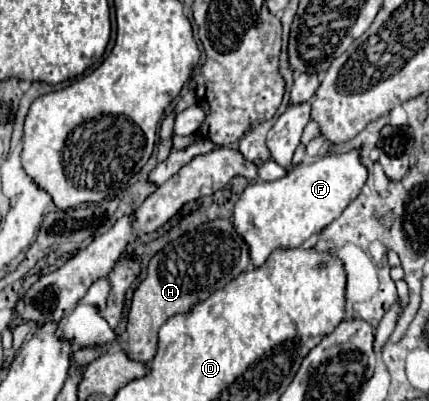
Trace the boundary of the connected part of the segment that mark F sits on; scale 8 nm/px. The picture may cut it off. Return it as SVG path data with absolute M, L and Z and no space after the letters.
M351 150L349 154L325 154L315 164L309 166L295 166L287 172L285 178L275 182L255 182L245 188L239 202L233 210L233 224L235 232L239 232L239 238L247 244L251 252L251 264L261 266L269 258L269 254L277 248L297 248L301 246L309 236L321 232L327 224L331 224L349 202L357 198L363 184L367 180L367 168L359 160L359 152Z

